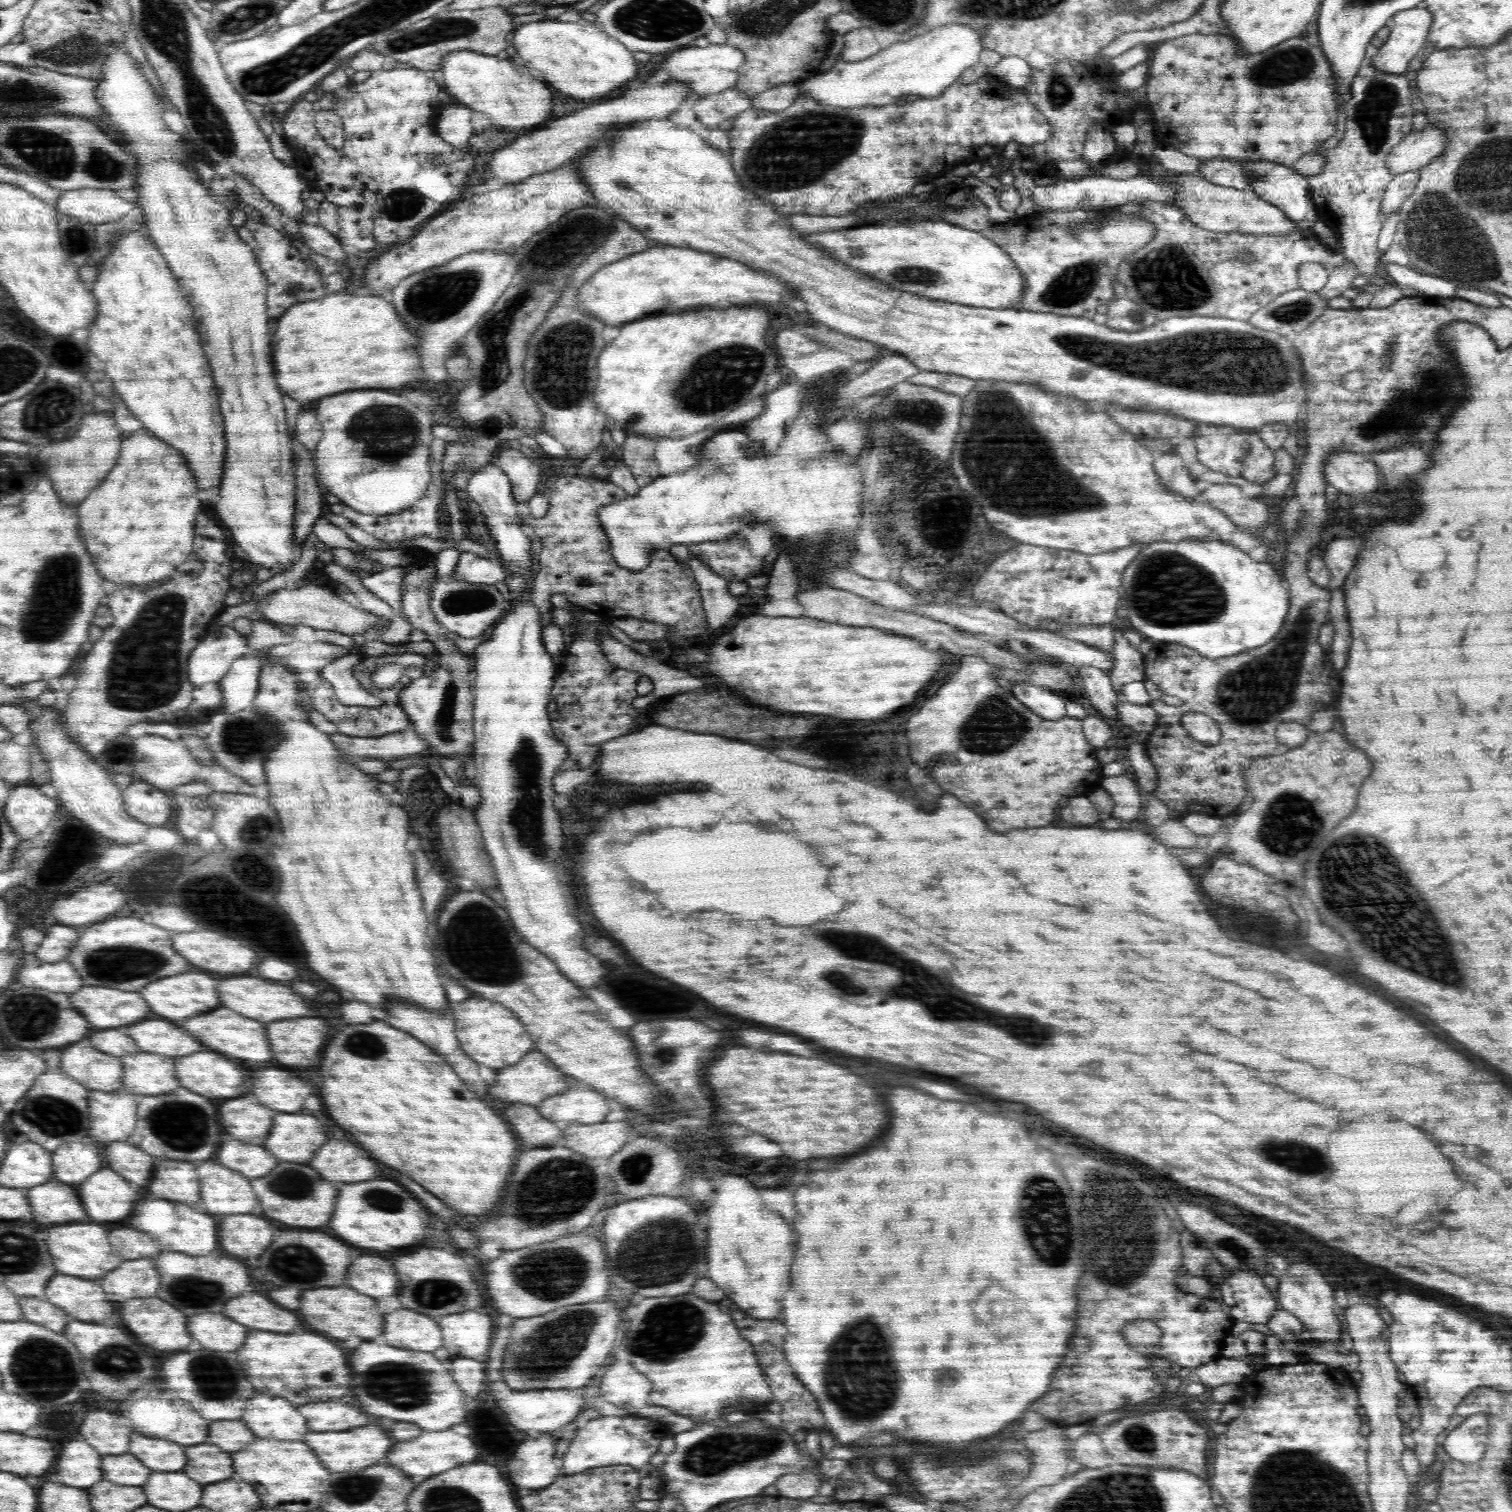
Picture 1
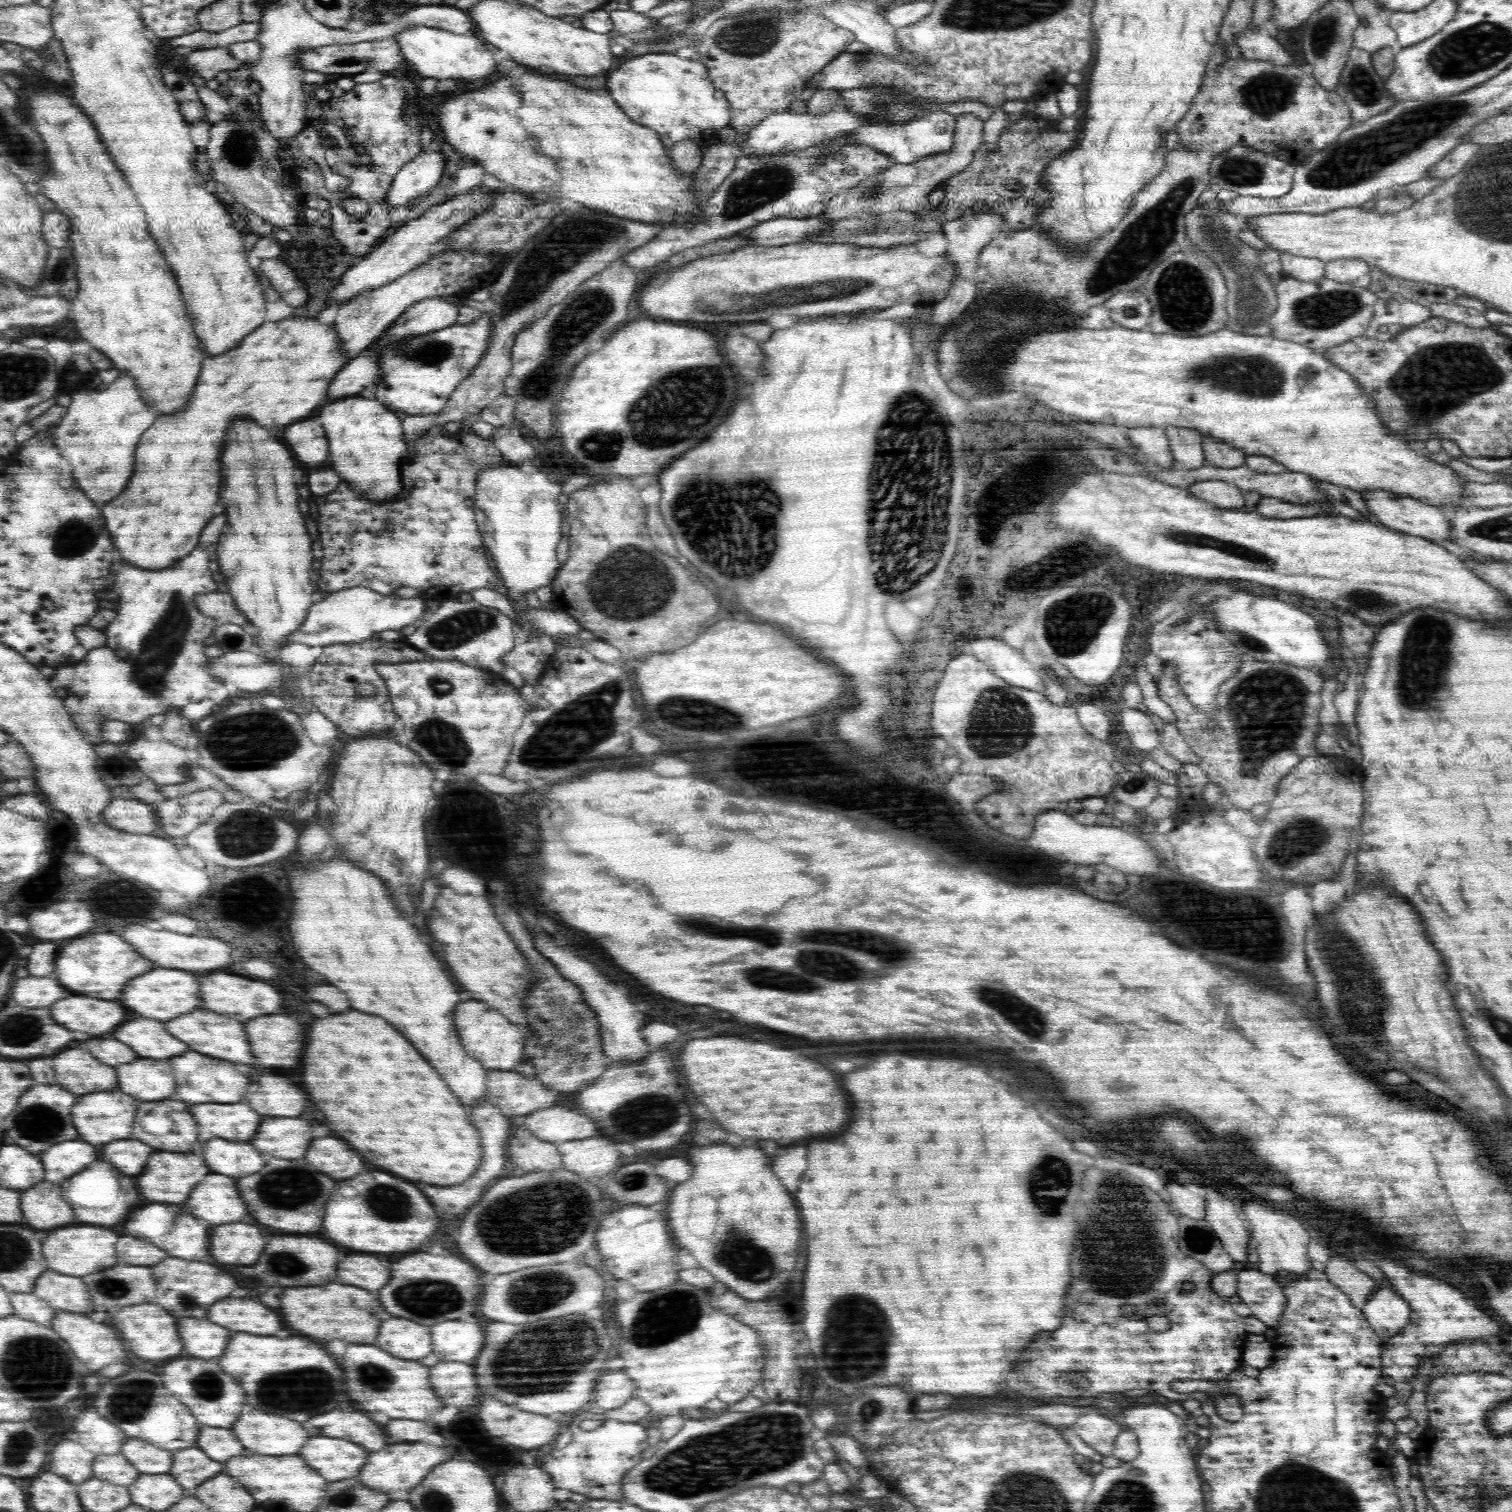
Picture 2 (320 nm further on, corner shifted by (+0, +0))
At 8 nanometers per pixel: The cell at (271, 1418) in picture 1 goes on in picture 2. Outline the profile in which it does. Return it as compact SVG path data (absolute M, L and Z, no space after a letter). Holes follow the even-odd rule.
M262 1410L244 1412L232 1432L250 1452L266 1456L298 1454L308 1440L308 1432L298 1422Z

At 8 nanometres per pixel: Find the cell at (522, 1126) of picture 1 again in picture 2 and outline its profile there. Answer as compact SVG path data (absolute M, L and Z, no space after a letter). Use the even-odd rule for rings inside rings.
M525 1126L515 1128L510 1133L510 1160L514 1162L516 1173L526 1172L550 1172L550 1170L562 1169L562 1156L558 1153L556 1143L546 1142L536 1138Z

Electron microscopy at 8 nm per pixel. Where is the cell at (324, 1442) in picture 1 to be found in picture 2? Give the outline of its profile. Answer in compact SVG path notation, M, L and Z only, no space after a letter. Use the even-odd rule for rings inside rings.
M316 1436L302 1446L300 1456L326 1480L336 1482L356 1476L360 1468L367 1463L368 1451L362 1446L356 1446L354 1442Z

